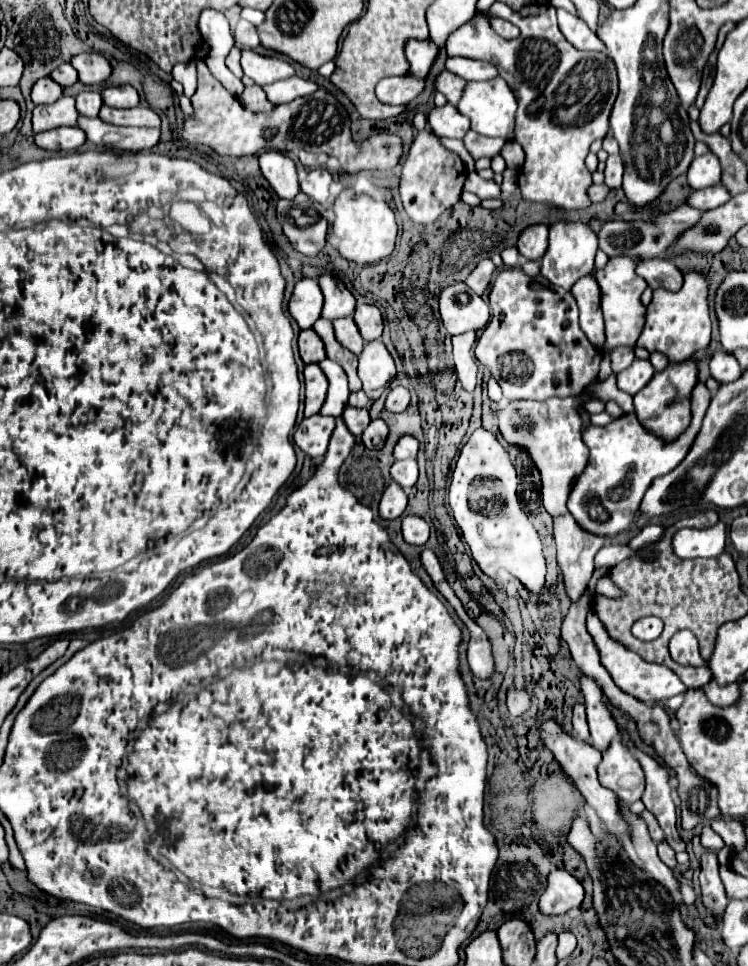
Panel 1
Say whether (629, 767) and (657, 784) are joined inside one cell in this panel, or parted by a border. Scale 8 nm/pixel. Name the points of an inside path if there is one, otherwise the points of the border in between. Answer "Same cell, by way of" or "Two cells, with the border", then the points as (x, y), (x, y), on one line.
Two cells, with the border (626, 745), (636, 756), (636, 759), (639, 760), (645, 771), (646, 788), (641, 800)

